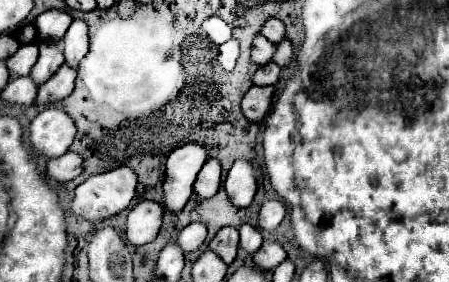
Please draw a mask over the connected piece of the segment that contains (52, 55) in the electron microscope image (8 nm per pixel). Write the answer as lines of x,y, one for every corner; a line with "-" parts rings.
40,41
38,47
40,47
40,57
38,57
38,61
36,61
36,65
34,65
30,75
32,75
32,79
38,85
42,85
64,63
64,55
62,55
62,47
60,45
52,45
50,41

